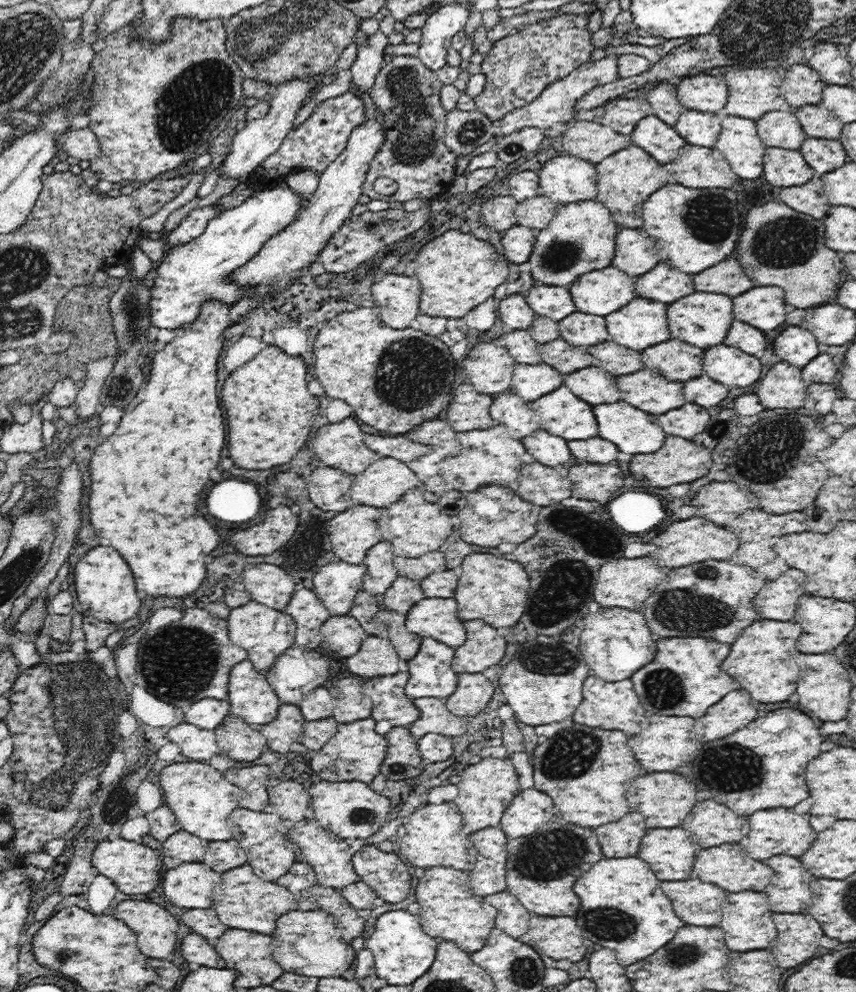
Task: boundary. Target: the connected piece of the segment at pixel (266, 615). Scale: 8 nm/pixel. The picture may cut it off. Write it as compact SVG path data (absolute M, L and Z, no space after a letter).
M251 601L246 606L230 610L227 629L230 640L248 653L248 660L256 670L263 673L282 656L286 650L295 646L296 625L294 619L284 611L276 611L268 606Z

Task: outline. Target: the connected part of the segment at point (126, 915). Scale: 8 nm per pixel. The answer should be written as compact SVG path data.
M124 900L117 904L112 915L136 932L138 950L142 954L150 958L172 958L176 948L178 917L161 905L144 900Z

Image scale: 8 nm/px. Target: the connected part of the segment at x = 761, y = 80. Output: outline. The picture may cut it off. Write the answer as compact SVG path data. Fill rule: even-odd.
M730 68L729 72L725 74L729 97L723 114L758 121L768 112L791 110L791 106L786 102L784 93L782 93L781 80L782 75L779 70L773 68Z

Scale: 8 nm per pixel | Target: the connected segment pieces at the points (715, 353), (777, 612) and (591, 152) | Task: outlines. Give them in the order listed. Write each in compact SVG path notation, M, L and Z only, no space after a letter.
M725 344L704 351L704 374L724 386L744 388L760 378L759 356L746 354Z
M789 568L776 580L767 581L753 600L753 608L759 618L782 622L792 620L804 580L802 571Z
M586 120L568 126L562 138L562 146L568 154L594 165L632 144L630 135L620 134L609 126Z

